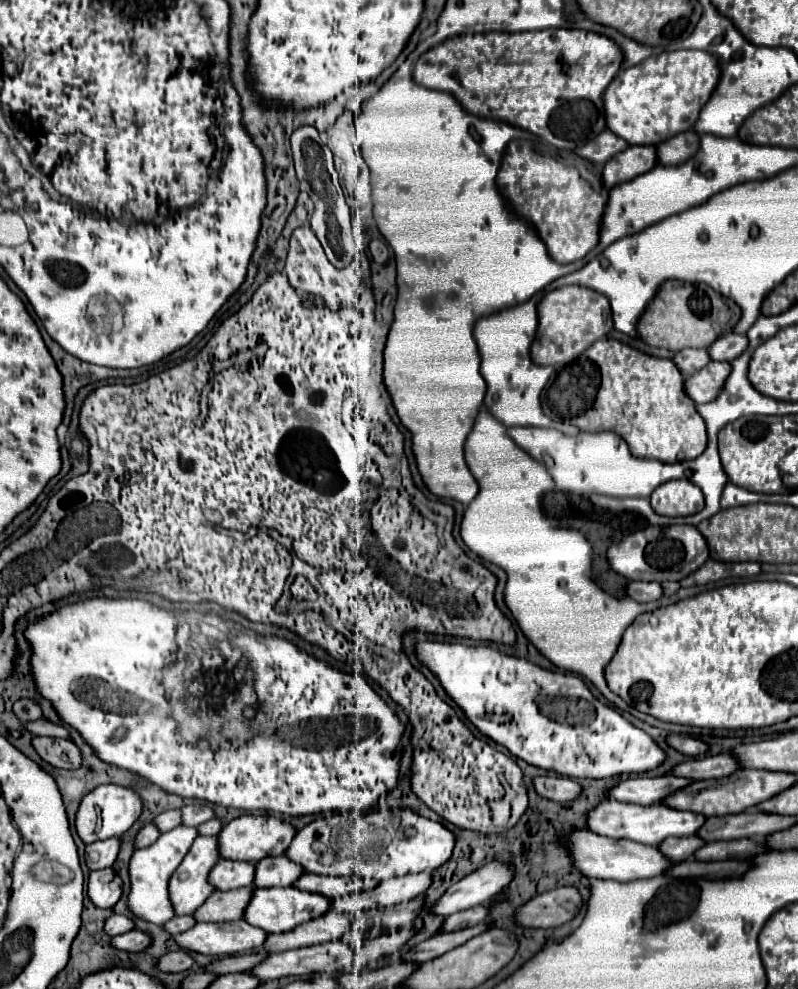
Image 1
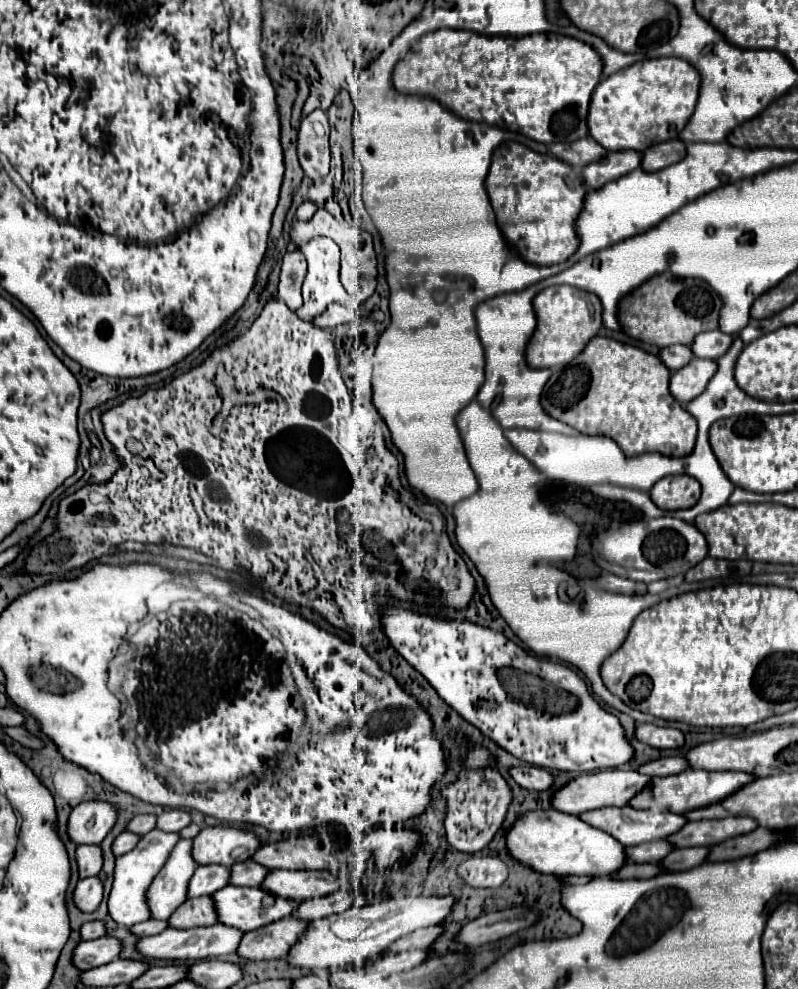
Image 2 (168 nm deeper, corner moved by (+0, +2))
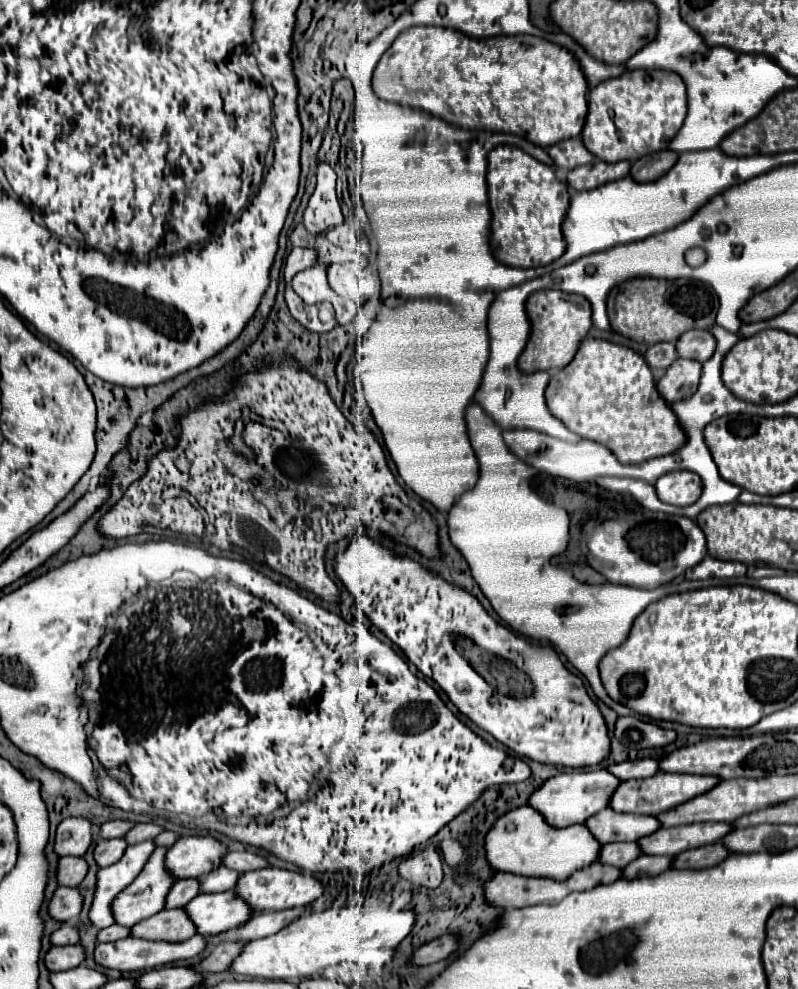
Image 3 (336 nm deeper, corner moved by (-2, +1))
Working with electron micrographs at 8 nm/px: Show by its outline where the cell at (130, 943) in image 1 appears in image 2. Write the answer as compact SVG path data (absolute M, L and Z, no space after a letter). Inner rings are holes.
M99 937L93 941L81 941L79 947L75 949L75 959L73 963L87 971L91 967L107 965L109 961L117 959L121 953L121 941L115 937Z

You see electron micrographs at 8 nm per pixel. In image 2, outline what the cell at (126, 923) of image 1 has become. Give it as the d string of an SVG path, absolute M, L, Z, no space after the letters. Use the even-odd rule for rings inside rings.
M91 921L91 923L85 923L83 929L81 929L81 937L83 939L99 939L107 935L107 929L105 929L105 923L103 921Z

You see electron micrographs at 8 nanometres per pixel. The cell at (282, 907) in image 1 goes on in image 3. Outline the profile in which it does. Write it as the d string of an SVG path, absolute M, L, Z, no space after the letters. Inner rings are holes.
M235 892L197 894L183 910L195 922L197 934L219 934L241 926L251 918L253 910L235 896Z

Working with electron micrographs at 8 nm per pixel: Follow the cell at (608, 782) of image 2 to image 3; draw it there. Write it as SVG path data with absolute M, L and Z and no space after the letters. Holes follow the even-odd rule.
M573 770L561 772L553 778L547 778L539 790L529 796L529 806L535 808L539 814L545 814L547 824L555 828L567 828L571 824L581 824L589 816L597 814L599 810L609 806L609 798L619 786L619 778L609 774L607 770Z

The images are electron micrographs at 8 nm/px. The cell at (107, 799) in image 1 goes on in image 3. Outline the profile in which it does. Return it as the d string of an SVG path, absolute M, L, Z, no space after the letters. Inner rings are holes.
M67 818L57 826L53 850L57 856L83 856L93 840L93 824L85 818Z

